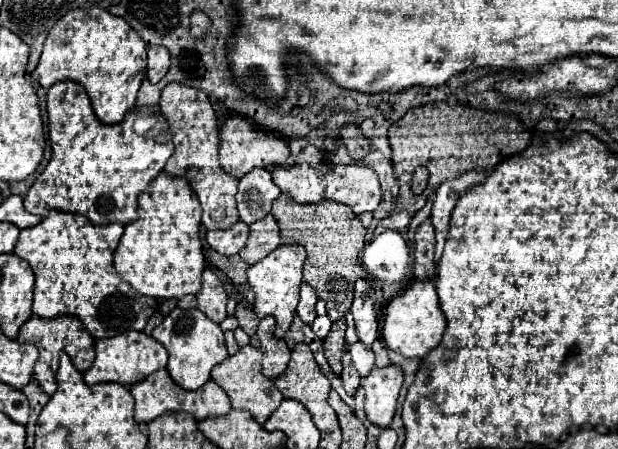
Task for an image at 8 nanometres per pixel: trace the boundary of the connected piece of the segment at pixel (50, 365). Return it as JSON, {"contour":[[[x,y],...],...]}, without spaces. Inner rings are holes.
{"contour":[[[63,315],[63,317],[55,317],[51,321],[45,321],[41,317],[31,317],[19,331],[17,341],[21,343],[35,343],[39,349],[39,359],[35,365],[35,379],[39,381],[41,389],[47,395],[55,393],[55,371],[57,371],[57,363],[59,363],[59,355],[61,351],[65,351],[71,357],[71,363],[75,365],[77,371],[87,371],[95,359],[95,339],[89,335],[89,331],[85,331],[83,323],[73,317],[73,315]]]}

